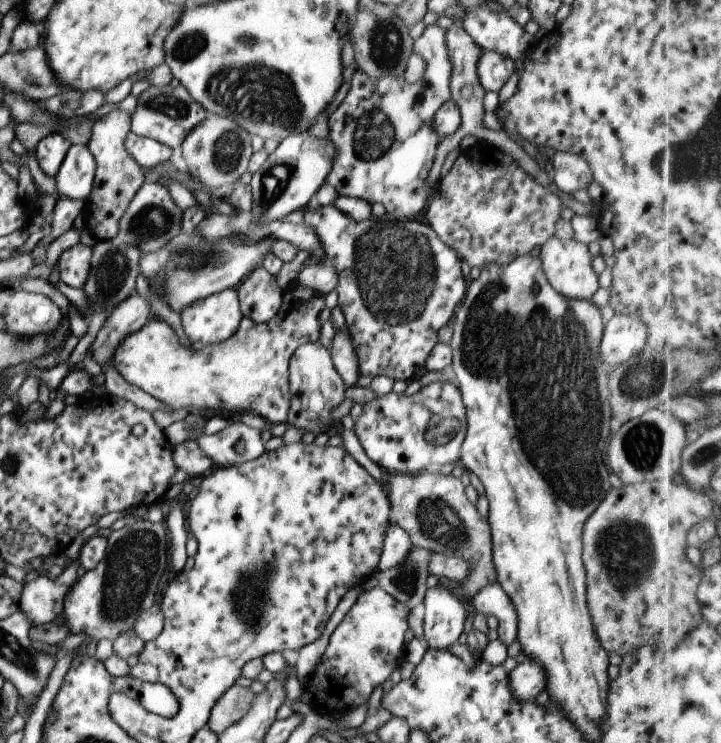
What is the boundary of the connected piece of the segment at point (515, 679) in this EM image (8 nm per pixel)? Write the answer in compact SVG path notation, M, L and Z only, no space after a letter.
M526 660L508 673L512 694L520 701L534 701L545 690L545 672L533 660Z

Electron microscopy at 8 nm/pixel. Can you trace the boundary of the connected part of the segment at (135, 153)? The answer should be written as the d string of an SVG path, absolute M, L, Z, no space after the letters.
M130 131L124 144L125 151L141 169L152 169L160 163L172 160L172 149L150 137L141 137Z

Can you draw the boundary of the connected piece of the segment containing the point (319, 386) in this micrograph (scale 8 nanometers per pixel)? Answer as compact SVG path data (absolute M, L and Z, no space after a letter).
M318 341L299 346L289 360L289 389L291 392L291 405L287 414L288 427L296 427L305 432L332 433L337 423L332 419L332 410L340 406L345 399L347 386L342 377L335 370L331 352Z

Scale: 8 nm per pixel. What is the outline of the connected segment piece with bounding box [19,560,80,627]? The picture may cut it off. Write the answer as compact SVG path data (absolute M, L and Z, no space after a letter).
M73 561L55 580L45 575L24 582L19 600L19 610L30 621L31 626L51 623L63 612L63 602L77 581L79 563Z

